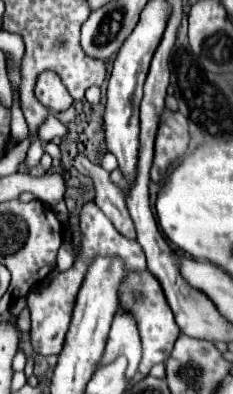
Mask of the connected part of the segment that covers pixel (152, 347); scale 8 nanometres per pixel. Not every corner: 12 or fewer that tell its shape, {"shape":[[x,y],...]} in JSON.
{"shape":[[146,269],[120,285],[120,307],[138,325],[148,375],[180,335],[160,283]]}

